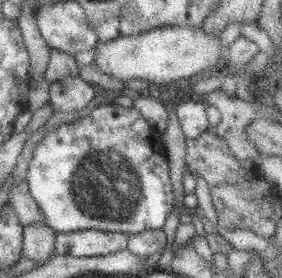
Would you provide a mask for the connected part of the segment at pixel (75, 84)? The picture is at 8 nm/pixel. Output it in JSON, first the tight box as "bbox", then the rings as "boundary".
{"bbox":[49,76,95,113],"boundary":[[[78,76],[49,83],[49,101],[53,108],[60,112],[73,113],[84,108],[95,93],[94,87]]]}

